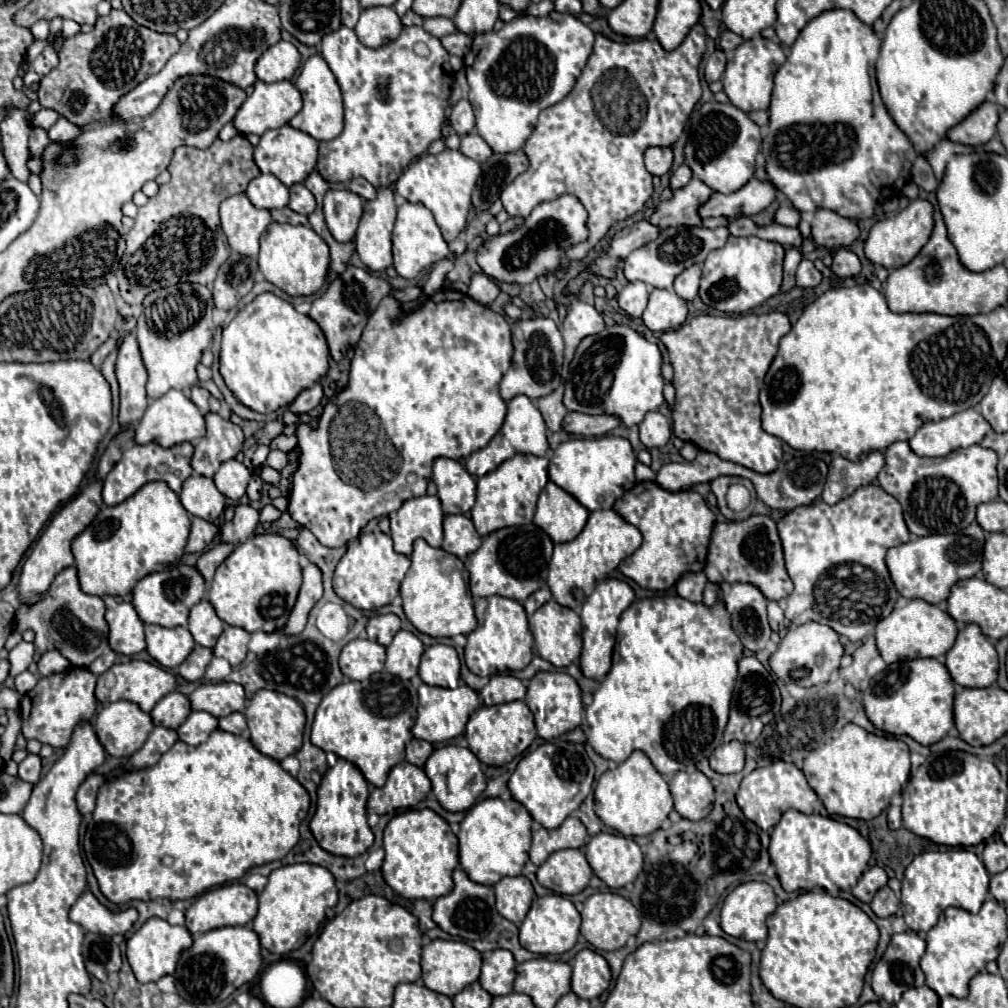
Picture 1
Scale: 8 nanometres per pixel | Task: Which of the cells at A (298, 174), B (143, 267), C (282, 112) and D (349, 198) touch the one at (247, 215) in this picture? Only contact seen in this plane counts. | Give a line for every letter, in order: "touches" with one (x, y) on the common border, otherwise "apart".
A: apart
B: touches (220, 220)
C: apart
D: apart

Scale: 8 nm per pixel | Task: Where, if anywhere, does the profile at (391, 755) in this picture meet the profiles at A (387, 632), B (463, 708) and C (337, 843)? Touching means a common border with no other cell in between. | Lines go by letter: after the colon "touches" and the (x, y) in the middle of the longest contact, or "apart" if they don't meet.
A: apart
B: touches (416, 711)
C: touches (358, 769)

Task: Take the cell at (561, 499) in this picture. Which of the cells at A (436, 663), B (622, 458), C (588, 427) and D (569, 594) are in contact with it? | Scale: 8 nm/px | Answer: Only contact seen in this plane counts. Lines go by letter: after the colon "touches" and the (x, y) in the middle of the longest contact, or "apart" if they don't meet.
A: apart
B: touches (571, 494)
C: apart
D: touches (578, 534)

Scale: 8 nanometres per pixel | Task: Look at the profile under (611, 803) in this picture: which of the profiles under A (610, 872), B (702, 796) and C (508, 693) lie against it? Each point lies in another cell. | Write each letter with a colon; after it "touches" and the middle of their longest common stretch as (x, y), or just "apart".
A: touches (625, 835)
B: touches (670, 793)
C: apart

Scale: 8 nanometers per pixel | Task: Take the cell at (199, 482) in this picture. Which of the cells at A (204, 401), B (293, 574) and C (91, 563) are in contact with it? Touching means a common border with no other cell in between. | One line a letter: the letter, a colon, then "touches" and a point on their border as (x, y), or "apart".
A: apart
B: apart
C: touches (184, 506)

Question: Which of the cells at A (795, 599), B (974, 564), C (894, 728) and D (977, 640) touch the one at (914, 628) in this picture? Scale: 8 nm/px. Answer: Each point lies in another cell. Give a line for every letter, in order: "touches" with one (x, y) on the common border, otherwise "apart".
A: touches (887, 615)
B: touches (919, 598)
C: touches (914, 658)
D: touches (954, 640)

